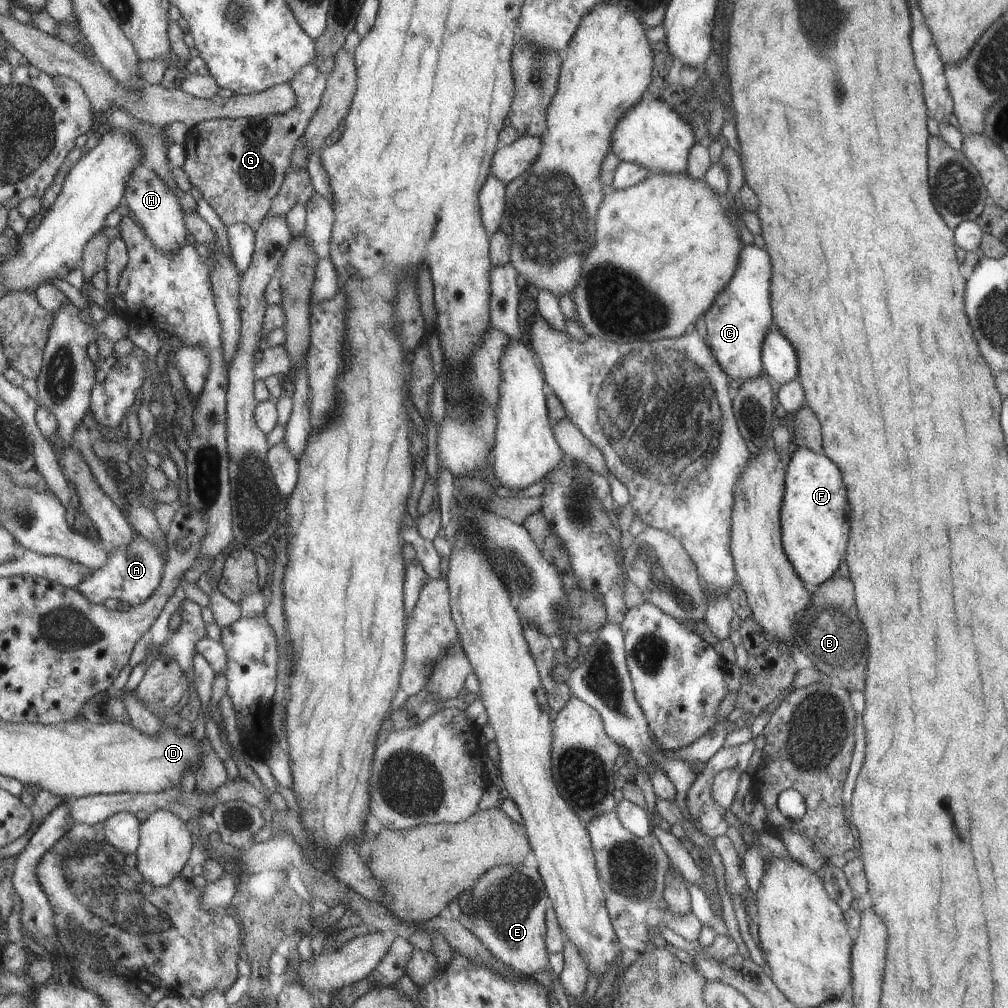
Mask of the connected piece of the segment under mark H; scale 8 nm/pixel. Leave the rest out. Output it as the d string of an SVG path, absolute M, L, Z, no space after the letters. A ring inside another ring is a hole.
M141 164L135 167L127 179L124 203L132 212L133 220L141 224L144 233L160 251L174 251L183 246L186 227L183 226L184 216L181 216L181 208L177 204L175 194L158 173L145 170L145 166Z

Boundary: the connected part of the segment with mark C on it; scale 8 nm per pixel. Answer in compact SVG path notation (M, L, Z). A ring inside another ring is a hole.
M743 245L739 251L738 266L734 275L714 302L704 312L706 326L705 340L711 348L719 366L733 380L740 382L755 378L761 372L761 342L773 326L773 307L770 304L769 278L771 264L765 250L757 246Z

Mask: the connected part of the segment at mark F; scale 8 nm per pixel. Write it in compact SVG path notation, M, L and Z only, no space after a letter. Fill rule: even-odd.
M802 448L789 457L781 508L781 539L784 552L803 584L816 587L830 578L843 560L849 532L849 506L839 470L829 458Z

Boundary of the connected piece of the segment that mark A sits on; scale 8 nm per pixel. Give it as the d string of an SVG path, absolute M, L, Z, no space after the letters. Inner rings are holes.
M135 533L126 545L114 547L106 566L92 572L92 575L78 584L77 590L90 601L102 605L106 598L123 600L128 606L141 604L159 584L164 560L160 550L143 535Z

